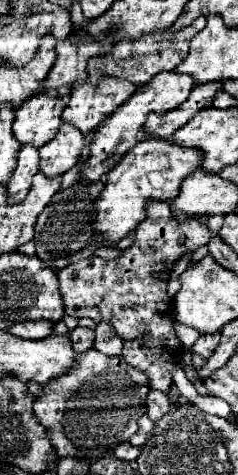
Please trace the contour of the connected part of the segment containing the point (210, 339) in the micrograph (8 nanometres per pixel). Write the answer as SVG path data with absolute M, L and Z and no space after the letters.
M217 332L217 334L203 334L203 336L199 336L199 340L195 342L193 350L195 350L199 356L209 358L209 356L213 354L213 350L215 350L215 346L217 346L219 338L221 338L221 336L219 336L219 332Z

